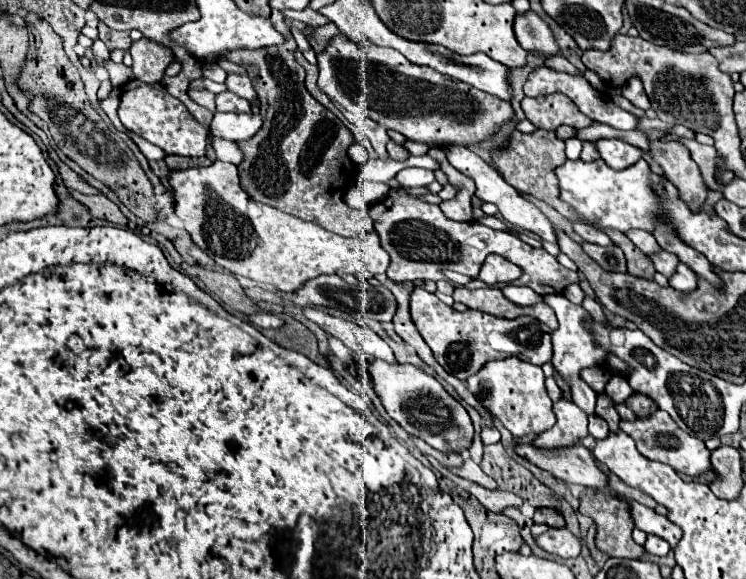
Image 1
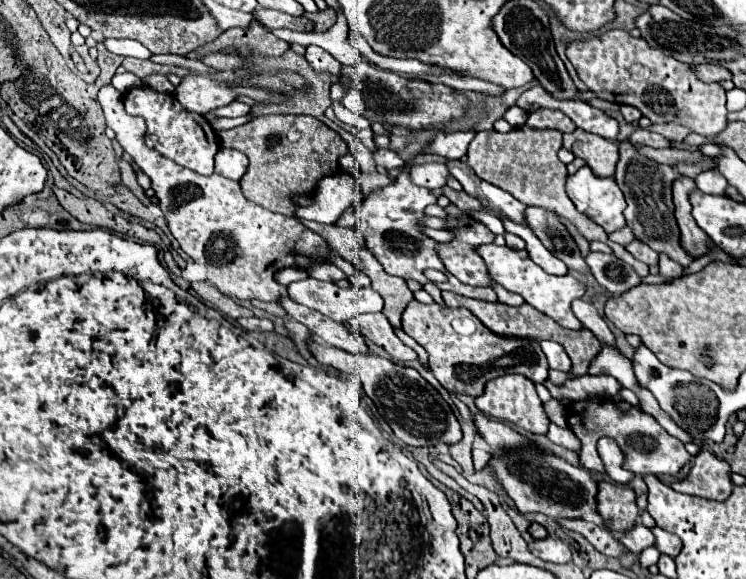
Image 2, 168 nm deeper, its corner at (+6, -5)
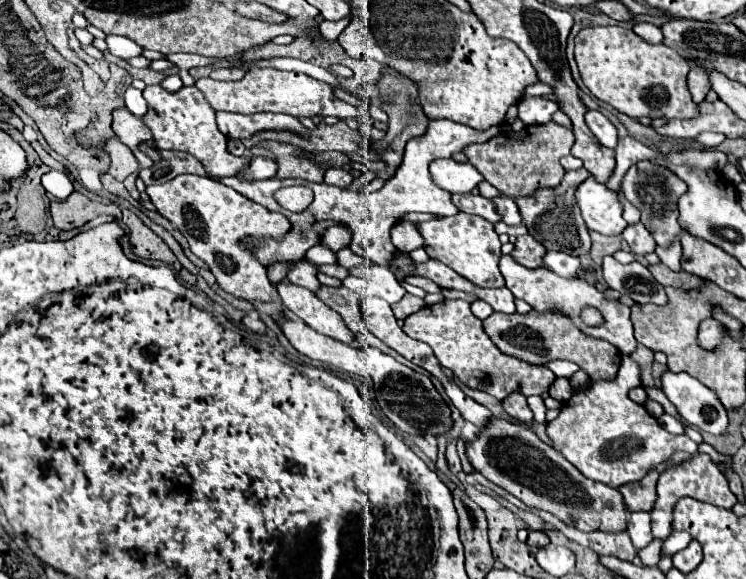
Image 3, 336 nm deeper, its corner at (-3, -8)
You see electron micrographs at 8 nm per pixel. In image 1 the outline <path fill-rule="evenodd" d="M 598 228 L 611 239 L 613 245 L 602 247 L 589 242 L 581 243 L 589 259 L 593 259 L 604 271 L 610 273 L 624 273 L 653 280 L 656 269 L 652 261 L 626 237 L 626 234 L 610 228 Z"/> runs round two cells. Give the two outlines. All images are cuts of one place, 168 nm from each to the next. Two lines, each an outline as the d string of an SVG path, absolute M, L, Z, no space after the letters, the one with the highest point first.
M598 227L602 230L609 239L623 251L627 262L627 271L629 275L633 277L640 277L642 279L653 280L654 273L656 273L655 267L650 260L649 256L642 253L626 234L613 230L610 228Z
M581 243L583 251L588 254L604 271L628 274L627 262L622 250L615 244L600 246L593 243Z

